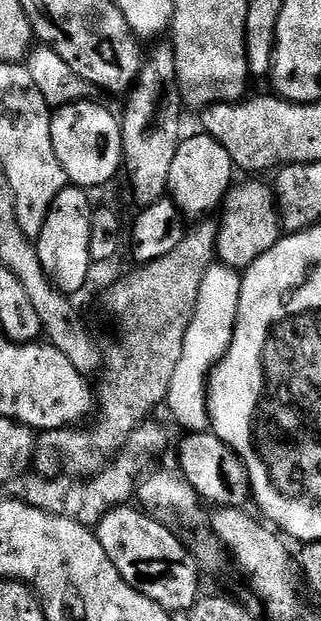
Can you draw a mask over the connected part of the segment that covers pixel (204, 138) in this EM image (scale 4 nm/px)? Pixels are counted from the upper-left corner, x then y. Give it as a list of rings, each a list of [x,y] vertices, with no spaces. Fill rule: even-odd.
[[[197,132],[197,135],[184,137],[173,158],[172,171],[169,172],[168,195],[189,220],[199,220],[209,216],[222,205],[231,189],[235,176],[232,158],[217,140],[208,134]],[[195,218],[195,219],[191,219]]]

